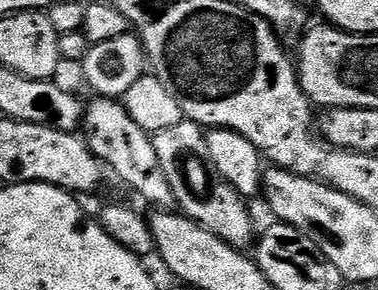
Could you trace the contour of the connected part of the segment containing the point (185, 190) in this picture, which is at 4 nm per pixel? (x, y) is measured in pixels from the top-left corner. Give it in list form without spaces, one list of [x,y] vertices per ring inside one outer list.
[[[184,118],[178,125],[170,125],[170,129],[155,132],[152,135],[152,144],[158,153],[158,165],[162,165],[162,174],[170,189],[174,189],[177,208],[230,246],[247,248],[247,243],[251,244],[254,239],[249,204],[245,196],[239,195],[218,173],[210,157],[210,148],[206,145],[206,134],[200,124]]]

